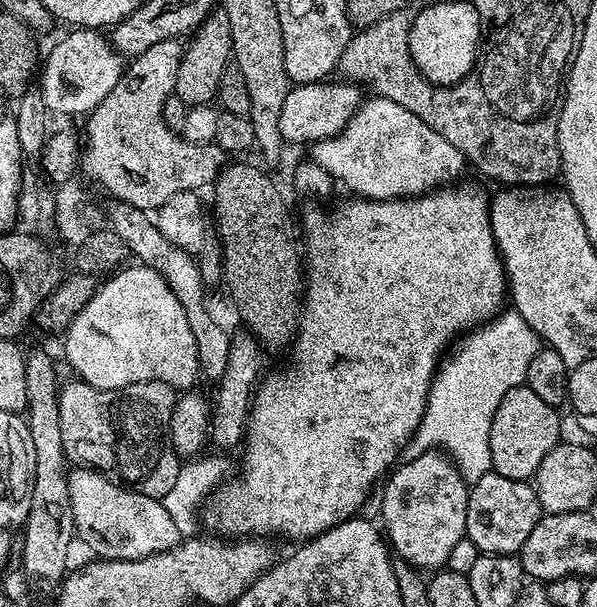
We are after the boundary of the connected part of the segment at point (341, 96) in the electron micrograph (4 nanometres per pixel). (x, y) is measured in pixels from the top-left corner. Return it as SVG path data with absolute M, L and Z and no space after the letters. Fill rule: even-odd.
M350 81L331 82L296 83L288 90L285 102L281 104L279 122L279 132L284 144L314 145L321 139L331 139L339 134L355 115L355 110L361 102L360 88Z

